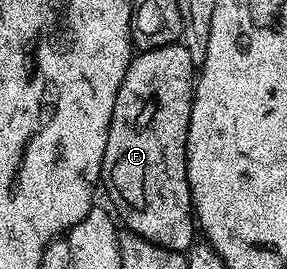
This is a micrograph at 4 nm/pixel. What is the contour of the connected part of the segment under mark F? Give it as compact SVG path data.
M173 44L171 46L159 46L153 50L141 50L132 59L132 63L126 68L126 76L118 88L118 100L114 100L114 116L110 120L108 129L108 143L104 153L104 169L102 171L102 186L108 189L108 194L112 197L112 202L116 205L115 213L119 221L124 222L129 231L154 244L158 244L167 250L179 250L187 252L192 249L194 239L192 239L192 230L194 234L194 211L192 208L192 193L190 184L186 176L186 136L190 128L190 108L192 107L192 92L194 89L194 67L190 60L190 52L182 44Z

